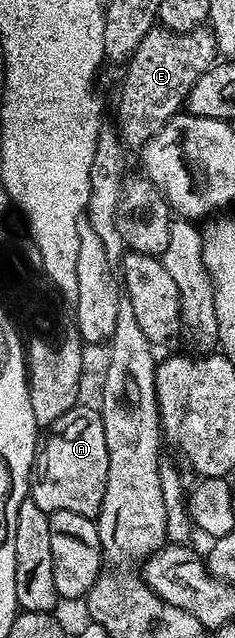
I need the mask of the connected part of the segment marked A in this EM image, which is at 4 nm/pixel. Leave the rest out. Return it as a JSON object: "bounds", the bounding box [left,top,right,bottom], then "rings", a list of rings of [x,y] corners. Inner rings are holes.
{"bounds":[29,403,109,518],"rings":[[[86,403],[73,406],[61,419],[49,426],[47,442],[38,446],[35,464],[29,478],[29,499],[48,515],[57,511],[73,511],[76,515],[98,518],[105,499],[105,483],[109,475],[109,451],[105,447],[103,415],[98,408],[90,409]]]}

